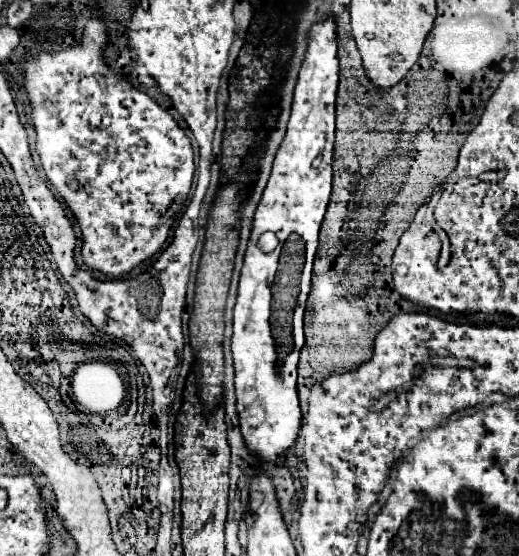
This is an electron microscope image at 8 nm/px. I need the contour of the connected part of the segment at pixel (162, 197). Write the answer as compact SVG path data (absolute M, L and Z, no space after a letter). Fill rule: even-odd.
M93 18L79 46L65 52L39 54L35 62L23 64L25 88L33 102L33 124L37 130L37 154L53 190L67 204L81 230L81 260L87 270L119 278L141 262L155 256L165 244L177 214L187 202L195 172L195 156L185 130L147 94L135 90L121 74L109 70L101 50L107 42L105 24Z

